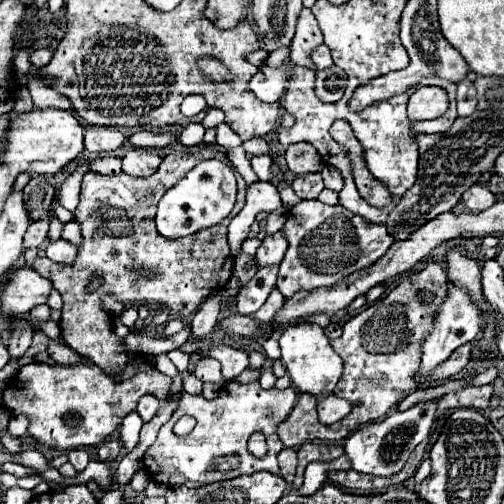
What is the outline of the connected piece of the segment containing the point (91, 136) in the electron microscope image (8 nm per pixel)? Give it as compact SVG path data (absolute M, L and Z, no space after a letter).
M90 126L84 134L84 146L88 152L92 154L100 154L100 152L112 152L120 146L124 146L124 134L112 128L104 128L104 126Z

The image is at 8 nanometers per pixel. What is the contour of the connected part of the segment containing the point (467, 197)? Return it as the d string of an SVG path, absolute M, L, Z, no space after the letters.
M474 184L466 190L466 194L462 196L462 202L468 206L468 210L472 212L482 212L482 210L488 210L498 198L482 184Z

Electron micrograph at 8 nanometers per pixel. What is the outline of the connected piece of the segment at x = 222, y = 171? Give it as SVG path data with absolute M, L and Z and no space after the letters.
M204 160L194 166L174 188L170 188L158 202L156 226L164 238L184 238L204 228L220 224L236 204L234 172L220 160Z

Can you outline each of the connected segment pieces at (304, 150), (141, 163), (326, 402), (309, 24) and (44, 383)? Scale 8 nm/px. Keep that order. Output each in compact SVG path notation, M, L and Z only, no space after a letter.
M300 142L300 144L292 144L286 154L286 164L290 168L290 172L294 174L308 174L308 172L320 172L324 162L318 154L318 150L314 150L314 146L306 144L306 142Z
M130 148L126 152L126 156L122 158L122 172L130 174L130 176L152 176L158 166L160 166L162 158L156 152L150 150L142 150L142 148Z
M330 394L318 402L318 420L322 424L334 424L334 422L346 418L350 412L352 412L352 404L334 394Z
M304 8L300 12L298 24L296 24L296 36L290 46L290 60L298 66L316 70L310 62L310 54L320 44L322 44L322 32L318 28L318 22L316 22L314 14L308 8Z
M34 362L24 366L14 380L8 380L4 408L12 416L26 414L30 418L28 432L38 442L60 450L72 450L102 444L120 426L122 418L136 410L138 398L152 394L158 400L164 400L166 394L170 394L170 386L172 378L158 372L154 366L122 384L114 384L96 364L80 362L74 366L50 366Z

